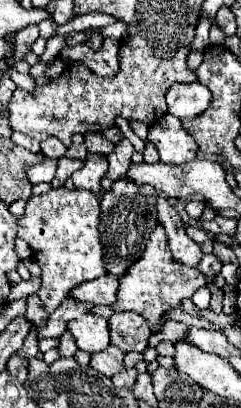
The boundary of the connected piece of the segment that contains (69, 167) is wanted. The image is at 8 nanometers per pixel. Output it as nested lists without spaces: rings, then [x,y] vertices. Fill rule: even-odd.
[[[59,158],[59,168],[57,168],[57,174],[55,174],[55,180],[51,180],[51,186],[53,188],[61,188],[65,184],[67,178],[71,178],[71,174],[81,168],[83,162],[79,160],[73,160],[73,158]]]

